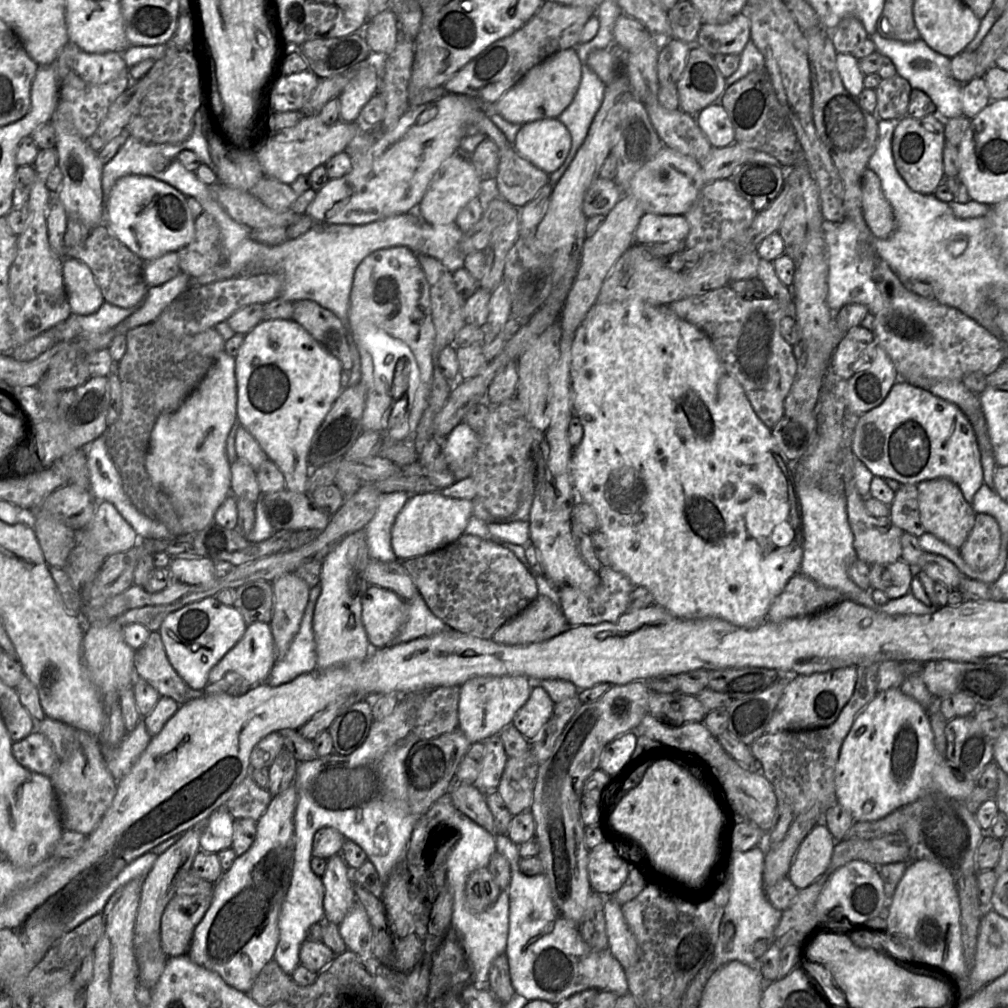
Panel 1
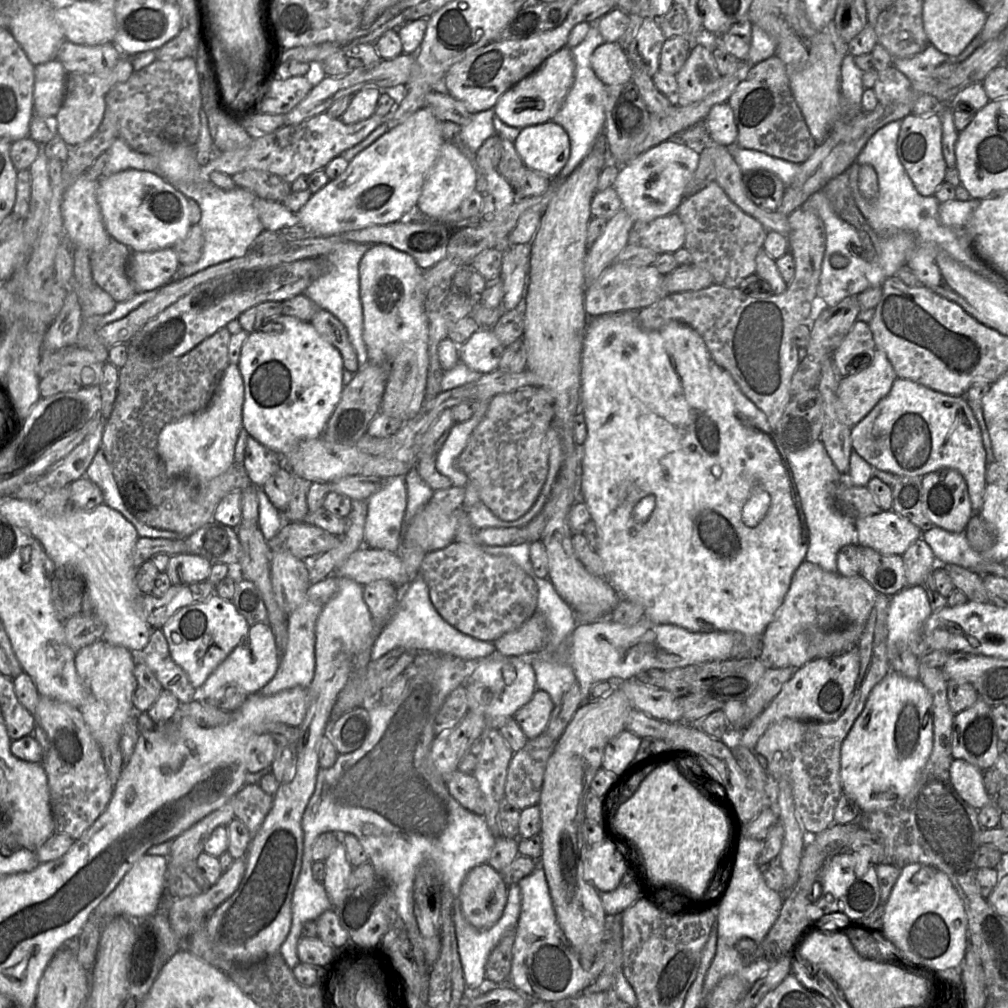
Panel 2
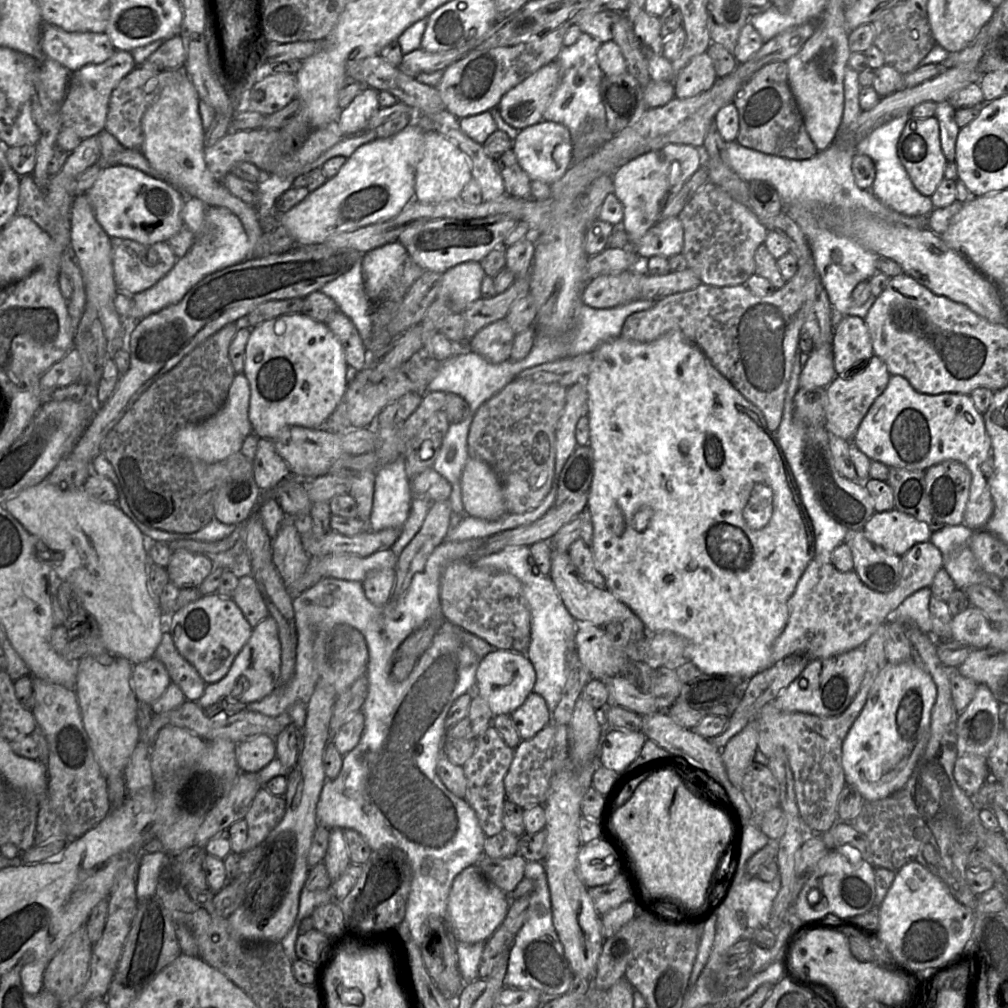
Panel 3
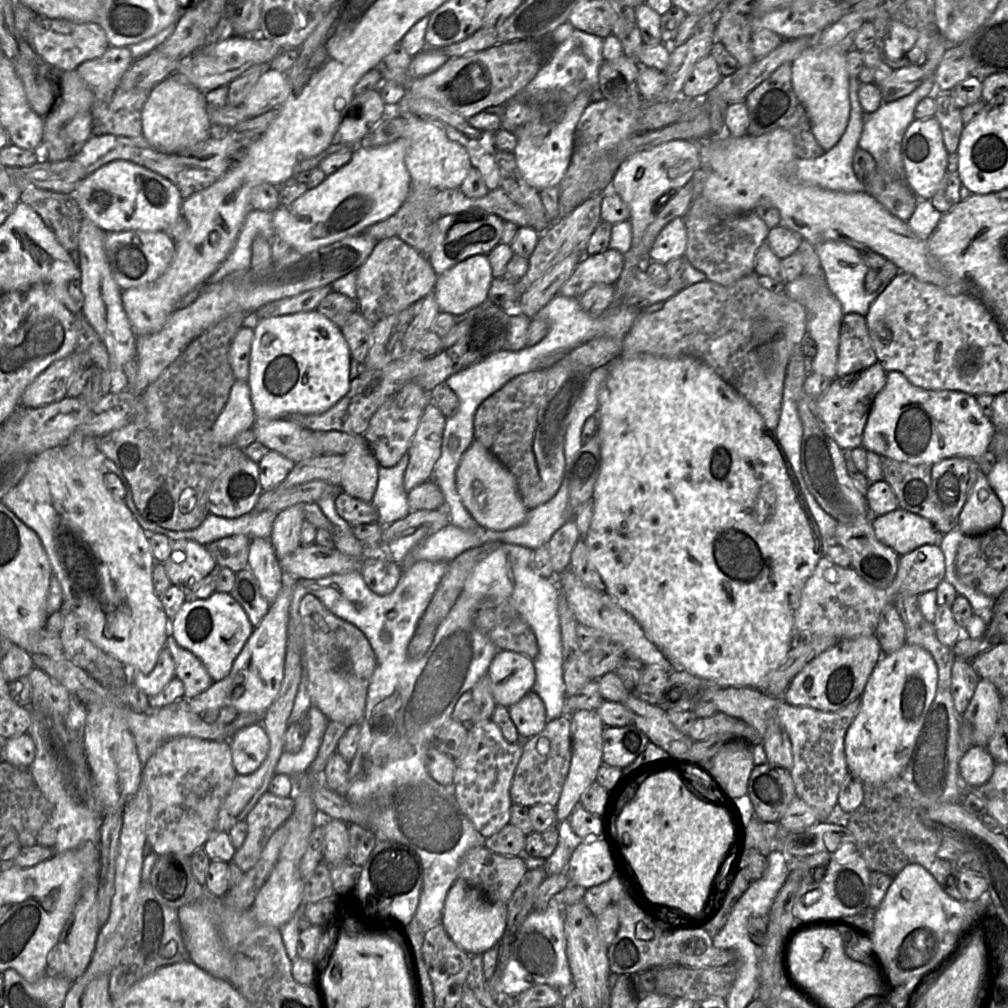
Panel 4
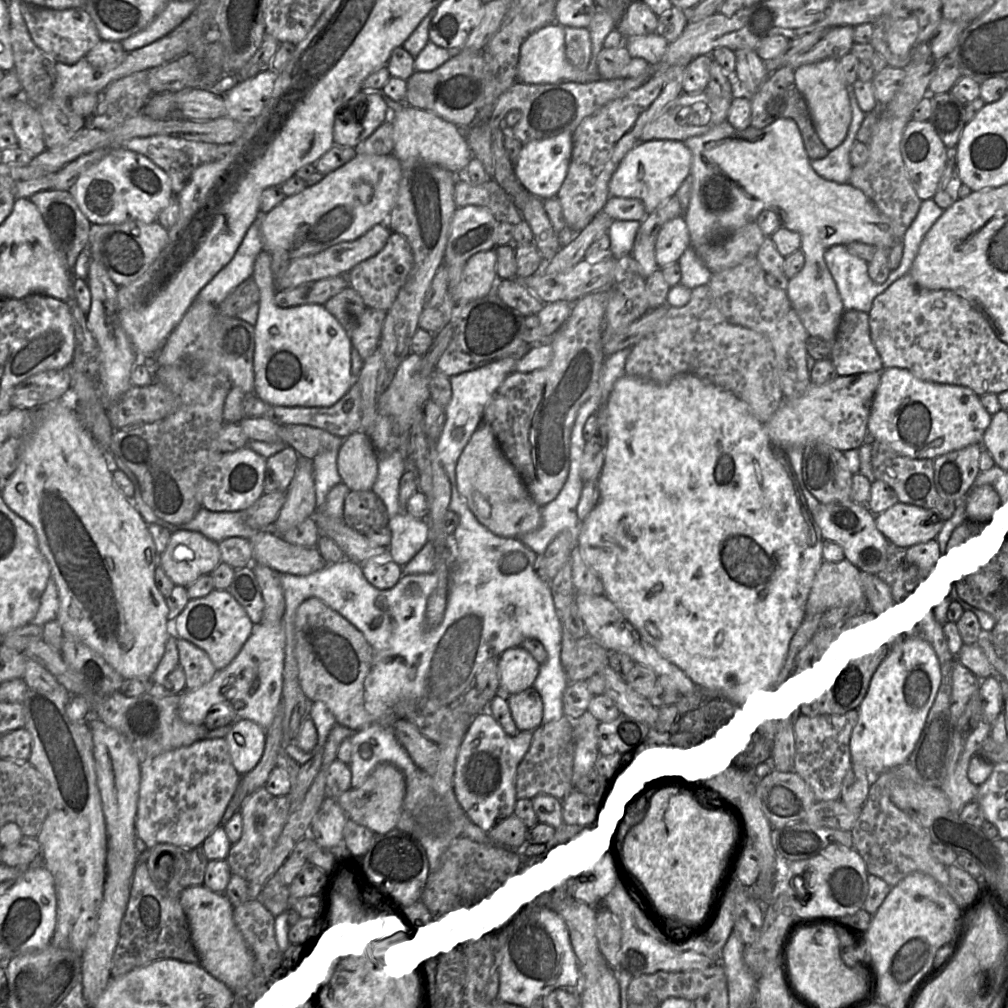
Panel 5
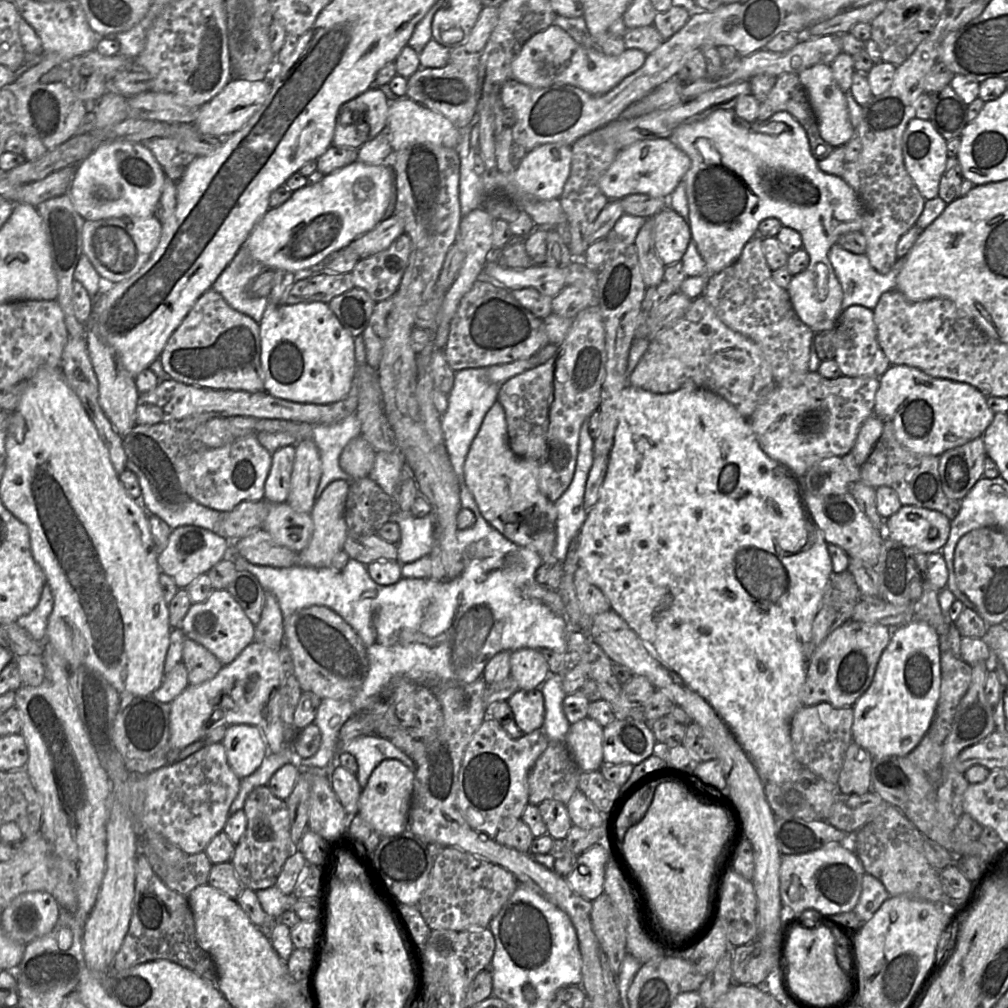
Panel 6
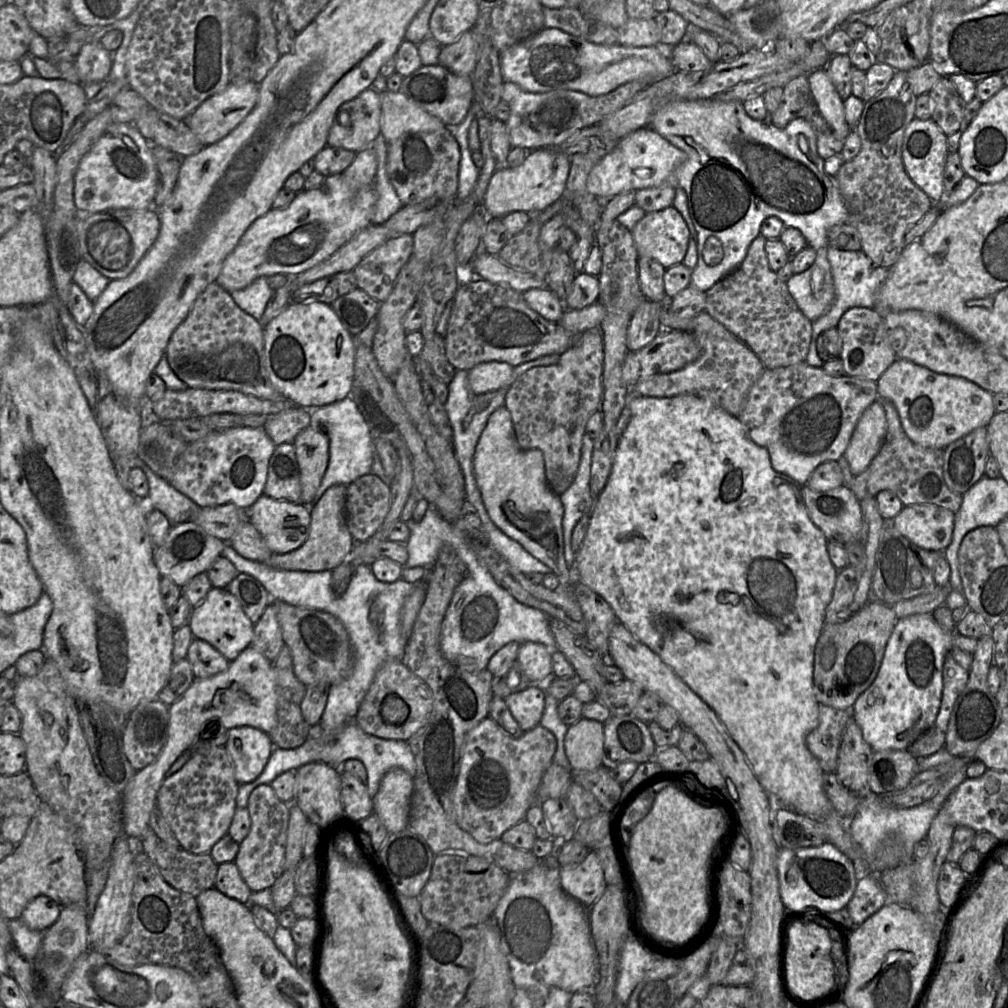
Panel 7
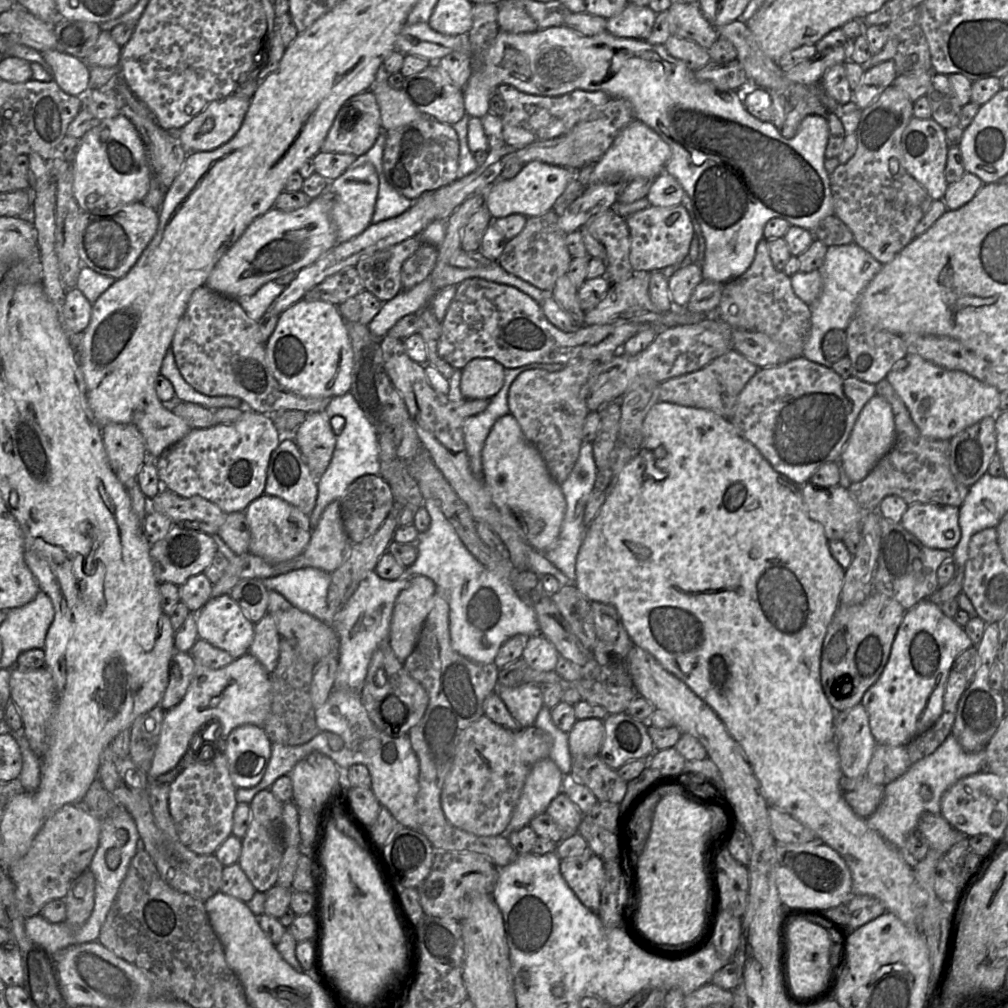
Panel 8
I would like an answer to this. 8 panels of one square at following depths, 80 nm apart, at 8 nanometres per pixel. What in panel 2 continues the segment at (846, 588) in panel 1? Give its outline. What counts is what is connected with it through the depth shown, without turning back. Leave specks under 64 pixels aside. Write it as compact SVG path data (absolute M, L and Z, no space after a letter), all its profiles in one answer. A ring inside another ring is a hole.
M821 440L814 441L805 449L785 452L791 469L805 519L808 536L808 550L805 561L817 564L829 572L838 572L837 555L839 550L856 543L855 525L832 508L832 493L844 480L843 475L829 457ZM906 586L902 591L890 598L887 617L887 652L891 660L904 646L908 646L918 658L920 658L922 654L933 651L926 650L922 642L922 626L931 613L932 609L927 593L921 586Z

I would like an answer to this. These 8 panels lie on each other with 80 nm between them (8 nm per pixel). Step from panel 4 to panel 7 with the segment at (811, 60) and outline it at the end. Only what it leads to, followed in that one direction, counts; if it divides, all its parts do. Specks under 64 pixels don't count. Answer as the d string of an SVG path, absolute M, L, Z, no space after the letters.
M825 68L815 69L806 75L809 88L819 111L826 120L833 135L845 141L851 131L846 121L844 101L831 82Z

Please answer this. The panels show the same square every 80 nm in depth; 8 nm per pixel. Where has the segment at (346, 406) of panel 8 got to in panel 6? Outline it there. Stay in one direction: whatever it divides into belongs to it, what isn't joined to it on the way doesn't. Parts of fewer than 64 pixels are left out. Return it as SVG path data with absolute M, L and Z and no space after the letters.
M356 412L333 424L312 425L313 440L318 447L322 466L321 479L315 495L317 500L331 482L353 481L352 477L340 467L339 458L346 444L362 435L362 430Z

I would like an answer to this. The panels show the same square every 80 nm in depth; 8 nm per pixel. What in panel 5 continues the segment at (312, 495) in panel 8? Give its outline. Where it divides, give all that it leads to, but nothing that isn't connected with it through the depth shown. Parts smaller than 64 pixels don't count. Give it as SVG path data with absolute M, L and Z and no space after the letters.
M291 446L266 458L264 493L286 492L293 478L299 454Z

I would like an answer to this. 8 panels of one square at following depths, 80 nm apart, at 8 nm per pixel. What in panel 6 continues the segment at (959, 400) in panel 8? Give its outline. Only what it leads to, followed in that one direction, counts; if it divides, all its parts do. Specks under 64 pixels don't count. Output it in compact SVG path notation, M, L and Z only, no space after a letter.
M891 365L879 379L874 413L883 422L891 422L898 441L906 449L919 455L940 457L949 449L962 446L983 436L995 413L987 404L987 397L974 386L948 379L934 378L907 365Z

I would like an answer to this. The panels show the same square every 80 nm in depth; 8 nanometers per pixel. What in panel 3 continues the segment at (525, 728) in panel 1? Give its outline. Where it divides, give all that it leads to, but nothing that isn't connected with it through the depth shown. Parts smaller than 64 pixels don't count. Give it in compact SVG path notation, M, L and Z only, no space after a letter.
M534 691L510 716L522 740L534 737L551 723L546 700Z

